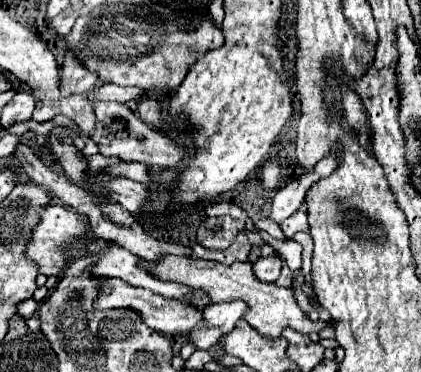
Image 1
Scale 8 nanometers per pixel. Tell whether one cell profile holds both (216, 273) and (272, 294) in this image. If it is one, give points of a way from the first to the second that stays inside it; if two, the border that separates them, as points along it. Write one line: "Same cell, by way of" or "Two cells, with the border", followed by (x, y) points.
Same cell, by way of (226, 282)

